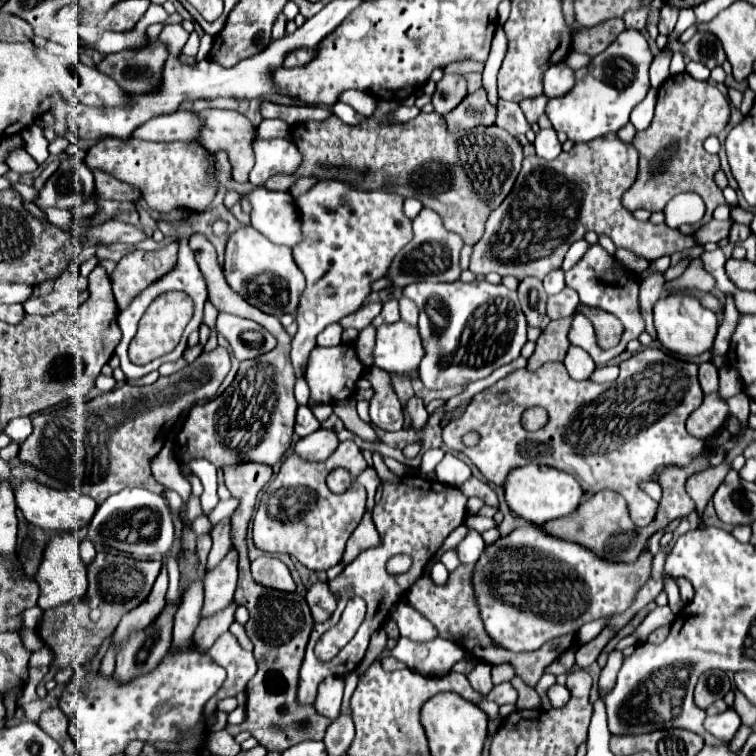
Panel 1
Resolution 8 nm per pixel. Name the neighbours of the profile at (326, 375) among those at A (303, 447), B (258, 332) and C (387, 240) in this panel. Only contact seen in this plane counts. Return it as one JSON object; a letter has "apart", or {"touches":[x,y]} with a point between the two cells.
{"A":"apart","B":"apart","C":{"touches":[307,361]}}

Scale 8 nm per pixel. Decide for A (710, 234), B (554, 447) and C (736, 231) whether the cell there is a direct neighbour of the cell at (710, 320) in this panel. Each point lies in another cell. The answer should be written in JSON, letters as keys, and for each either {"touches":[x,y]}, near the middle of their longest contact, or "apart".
{"A":"apart","B":{"touches":[677,354]},"C":"apart"}

